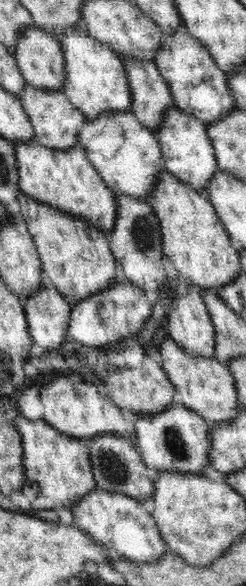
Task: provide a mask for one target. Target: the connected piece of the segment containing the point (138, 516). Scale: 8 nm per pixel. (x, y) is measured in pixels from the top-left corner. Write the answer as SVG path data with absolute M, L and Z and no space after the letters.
M94 488L84 498L76 500L69 510L74 518L74 526L83 530L95 543L102 545L117 558L150 564L171 551L162 539L154 517L144 510L142 503L136 498Z

